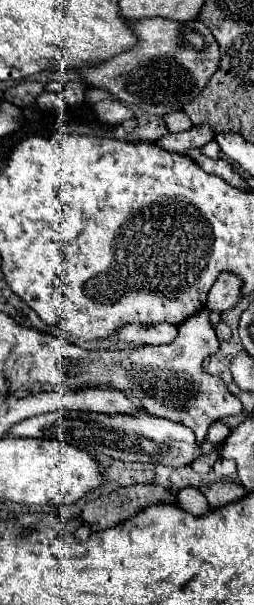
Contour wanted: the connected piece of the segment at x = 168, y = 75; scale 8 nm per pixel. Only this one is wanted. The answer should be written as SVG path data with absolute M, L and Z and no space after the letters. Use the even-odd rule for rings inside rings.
M145 18L133 22L139 44L103 64L79 70L83 78L95 86L109 90L125 104L135 104L151 116L165 116L175 110L183 110L195 96L201 94L211 74L219 68L219 46L199 20L175 22L167 18Z

